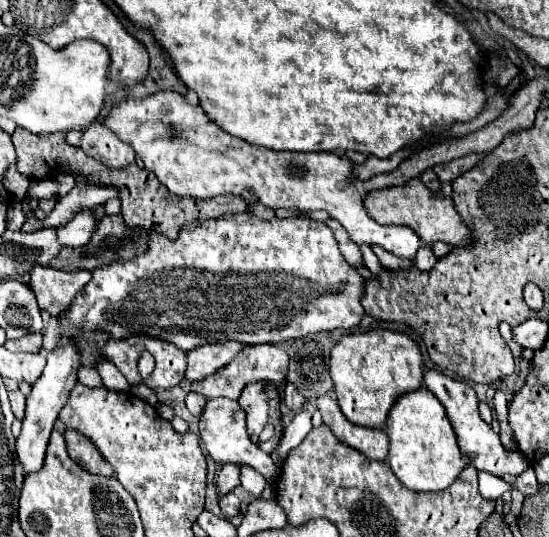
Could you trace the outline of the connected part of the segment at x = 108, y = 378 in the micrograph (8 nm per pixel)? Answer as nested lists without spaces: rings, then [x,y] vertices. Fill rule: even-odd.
[[[99,362],[99,364],[95,364],[95,368],[101,374],[101,380],[103,380],[105,388],[119,390],[119,392],[127,392],[129,390],[129,382],[125,380],[125,376],[111,362]]]

